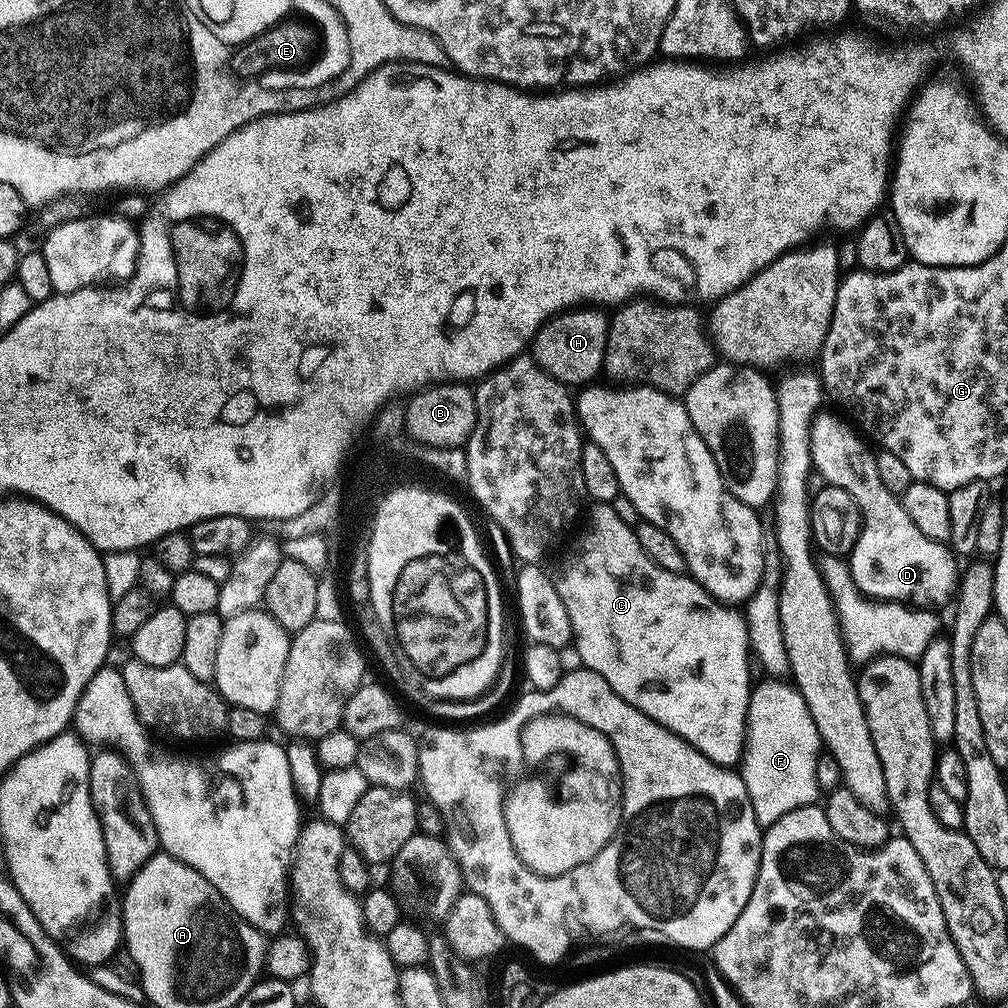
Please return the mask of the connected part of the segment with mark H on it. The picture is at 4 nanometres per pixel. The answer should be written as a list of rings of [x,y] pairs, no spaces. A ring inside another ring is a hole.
[[[569,310],[561,312],[558,316],[545,319],[544,323],[536,329],[536,336],[530,345],[530,355],[550,378],[554,378],[560,384],[569,386],[588,386],[600,372],[600,367],[605,367],[608,346],[609,317],[603,316],[600,310]]]

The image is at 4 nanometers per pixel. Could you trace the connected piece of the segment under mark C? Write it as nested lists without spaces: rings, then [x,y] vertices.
[[[596,502],[591,506],[593,507],[592,513],[589,514],[588,521],[584,524],[584,533],[580,536],[580,548],[573,550],[572,557],[561,566],[560,573],[555,573],[554,576],[558,594],[570,614],[572,639],[574,649],[576,648],[577,654],[580,655],[579,663],[585,668],[602,674],[602,678],[606,678],[606,682],[610,682],[610,690],[614,690],[614,694],[618,694],[618,698],[630,702],[630,706],[642,710],[642,714],[646,714],[654,722],[666,726],[674,734],[678,734],[687,744],[697,748],[706,758],[725,766],[739,765],[744,754],[744,733],[748,722],[748,698],[750,695],[750,683],[748,684],[750,645],[745,617],[741,613],[740,616],[736,613],[739,611],[721,604],[691,576],[662,570],[662,566],[655,564],[646,554],[646,550],[642,550],[642,546],[638,546],[635,527],[622,522],[622,519],[618,518],[612,509],[611,503]]]

